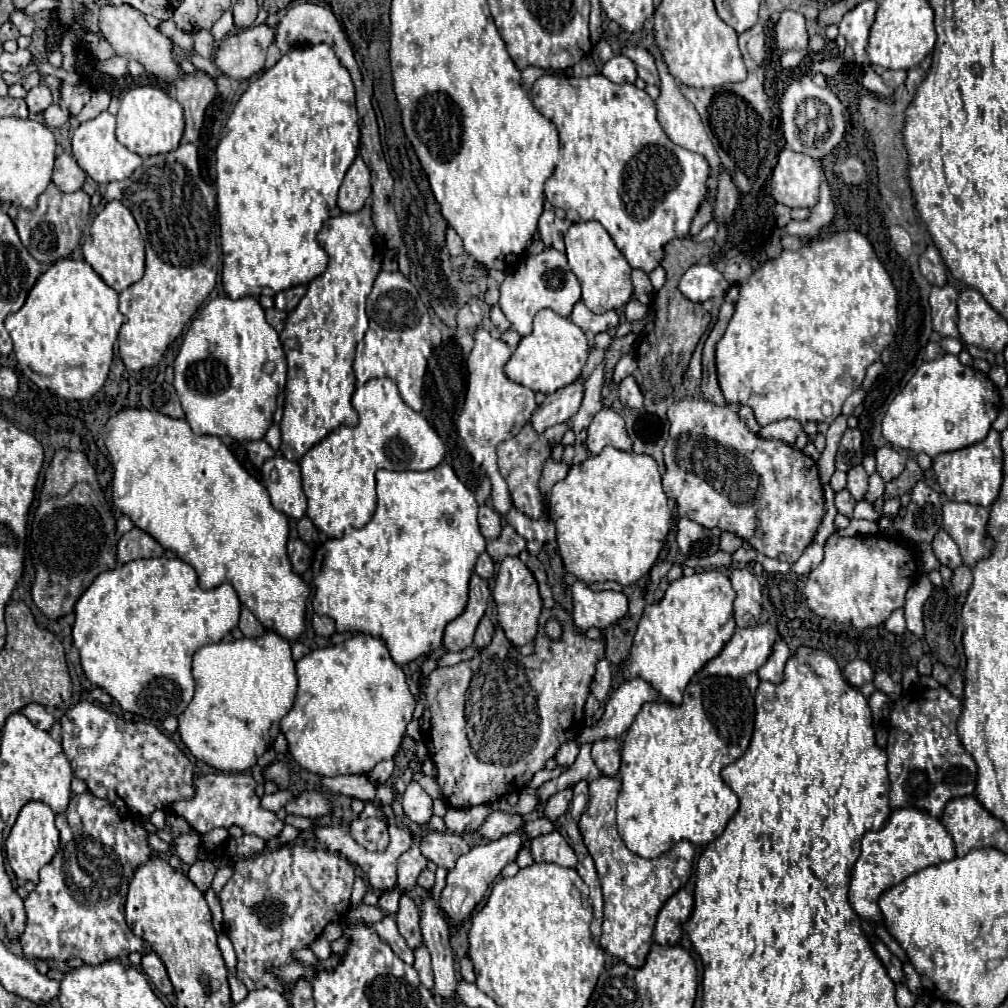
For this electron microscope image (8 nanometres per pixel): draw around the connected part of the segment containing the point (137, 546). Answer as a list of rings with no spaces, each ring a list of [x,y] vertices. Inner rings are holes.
[[[133,528],[131,532],[123,534],[117,546],[119,562],[131,562],[137,558],[161,558],[161,556],[165,556],[163,546],[139,528]]]

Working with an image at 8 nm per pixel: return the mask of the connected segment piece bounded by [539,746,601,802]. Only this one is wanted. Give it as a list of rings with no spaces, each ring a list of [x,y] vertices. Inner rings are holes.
[[[581,746],[575,764],[569,766],[559,778],[549,780],[549,782],[545,782],[545,784],[539,788],[539,800],[545,802],[551,794],[561,792],[561,790],[565,790],[565,788],[573,788],[573,786],[575,786],[577,782],[581,782],[581,780],[585,780],[585,782],[591,784],[591,782],[593,782],[595,778],[599,778],[599,776],[601,776],[601,772],[597,770],[597,766],[595,766],[595,762],[593,762],[593,758],[591,758],[591,746]]]

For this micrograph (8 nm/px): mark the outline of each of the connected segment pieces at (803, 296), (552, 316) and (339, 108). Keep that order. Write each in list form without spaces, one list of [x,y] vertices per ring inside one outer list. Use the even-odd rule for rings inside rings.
[[[837,232],[827,240],[813,240],[807,246],[803,246],[799,252],[791,252],[791,250],[783,250],[783,254],[775,260],[767,260],[761,268],[757,268],[751,278],[741,286],[739,298],[735,302],[735,312],[733,318],[729,320],[729,326],[723,334],[723,338],[717,342],[717,376],[719,376],[719,386],[723,390],[723,396],[727,402],[739,402],[739,404],[749,404],[755,410],[755,418],[761,426],[777,422],[777,420],[785,420],[785,418],[793,418],[799,420],[801,424],[807,422],[833,422],[843,408],[843,402],[847,400],[847,396],[861,386],[863,378],[865,378],[865,370],[869,364],[873,364],[875,360],[879,360],[883,348],[893,340],[893,330],[889,330],[889,324],[897,324],[897,292],[893,288],[891,276],[887,274],[887,270],[883,268],[883,264],[879,262],[879,258],[873,252],[873,246],[869,244],[869,240],[859,234],[859,232]],[[823,402],[831,402],[833,404],[833,414],[829,418],[825,418],[821,414],[821,406]]]
[[[541,310],[533,320],[533,332],[521,338],[517,350],[505,364],[505,374],[509,380],[531,388],[533,392],[553,394],[581,376],[587,354],[589,342],[583,330],[579,330],[579,326],[575,326],[569,318],[555,314],[553,310]]]
[[[327,44],[319,46],[305,46],[305,48],[293,48],[281,56],[281,60],[259,74],[249,88],[243,92],[239,102],[235,104],[229,122],[221,134],[219,146],[217,146],[217,210],[219,210],[220,226],[220,246],[222,251],[222,285],[223,290],[233,298],[243,298],[243,296],[275,296],[281,290],[287,290],[297,284],[309,284],[313,278],[323,274],[327,268],[327,252],[319,246],[317,242],[317,232],[321,230],[323,222],[329,218],[329,210],[335,208],[337,202],[337,190],[343,182],[345,172],[353,164],[357,156],[357,146],[359,146],[359,126],[357,126],[357,109],[355,96],[353,96],[353,82],[349,78],[349,72],[341,66],[339,58]]]

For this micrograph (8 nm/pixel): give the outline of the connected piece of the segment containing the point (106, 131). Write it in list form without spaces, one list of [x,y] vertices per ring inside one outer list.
[[[103,112],[97,118],[79,124],[79,128],[73,134],[71,146],[73,146],[73,158],[77,160],[77,164],[97,184],[109,184],[109,182],[115,182],[115,180],[127,180],[135,172],[135,168],[139,168],[143,164],[143,158],[139,154],[129,152],[115,138],[115,116],[111,116],[109,112]]]

